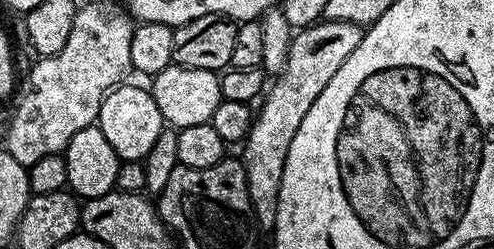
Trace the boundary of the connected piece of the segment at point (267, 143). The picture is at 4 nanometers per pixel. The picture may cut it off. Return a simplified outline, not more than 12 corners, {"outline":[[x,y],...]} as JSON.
{"outline":[[318,20],[292,35],[285,67],[243,143],[262,231],[276,227],[295,132],[362,27]]}

